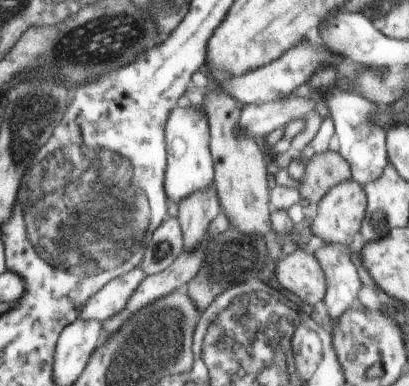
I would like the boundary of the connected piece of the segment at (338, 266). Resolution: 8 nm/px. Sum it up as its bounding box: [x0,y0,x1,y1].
[315,242,365,322]

